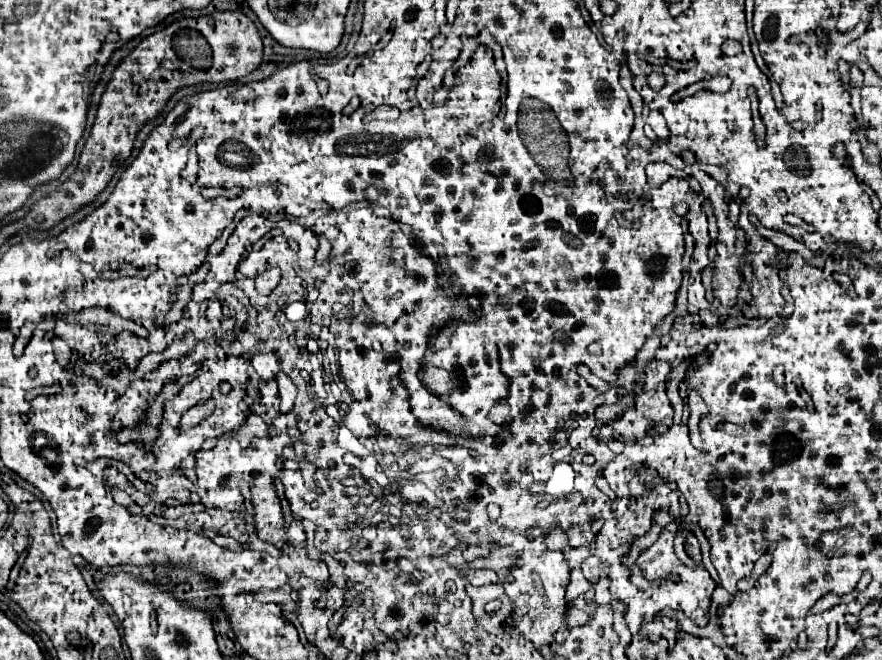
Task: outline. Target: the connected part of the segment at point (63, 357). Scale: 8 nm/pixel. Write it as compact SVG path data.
M57 336L52 338L52 344L56 354L56 360L58 360L58 363L62 367L67 368L70 363L72 350L68 347L68 345L66 345L66 342L63 339Z

